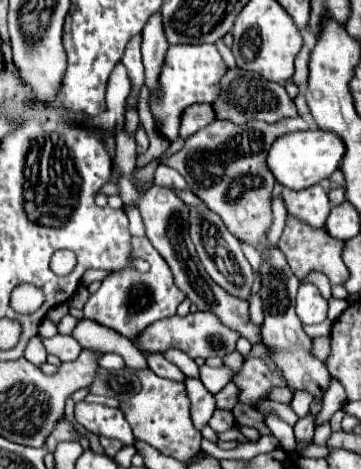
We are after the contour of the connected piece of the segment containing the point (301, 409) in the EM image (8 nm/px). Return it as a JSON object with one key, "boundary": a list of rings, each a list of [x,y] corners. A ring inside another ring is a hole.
{"boundary":[[[296,390],[296,394],[294,394],[290,406],[292,406],[292,410],[302,418],[302,416],[308,414],[310,402],[312,402],[312,394],[308,394],[306,390]]]}

